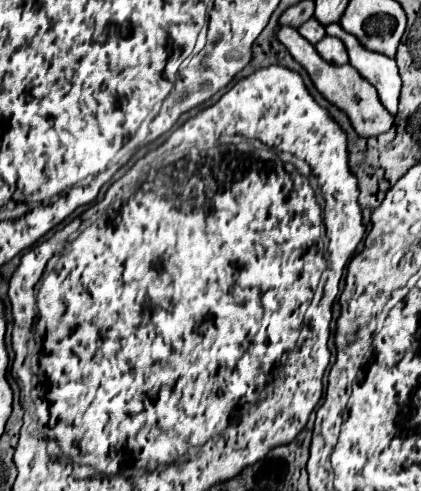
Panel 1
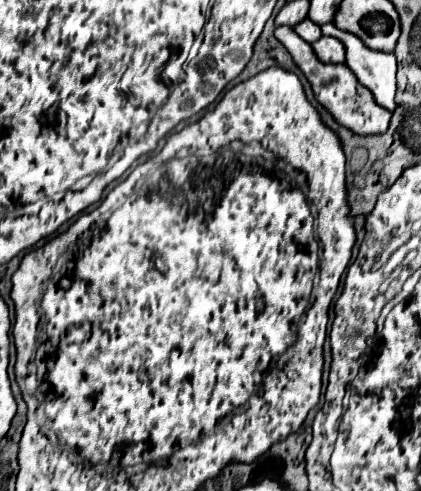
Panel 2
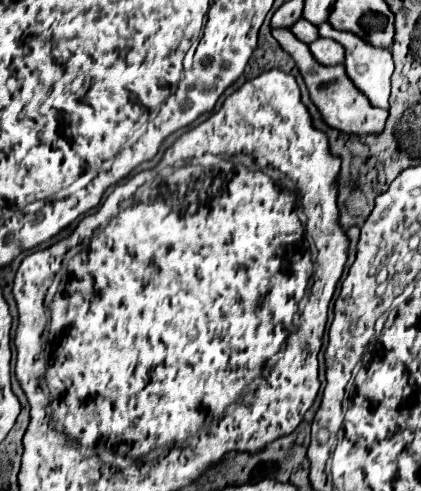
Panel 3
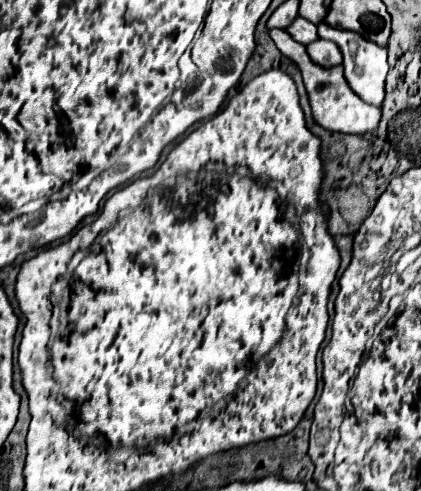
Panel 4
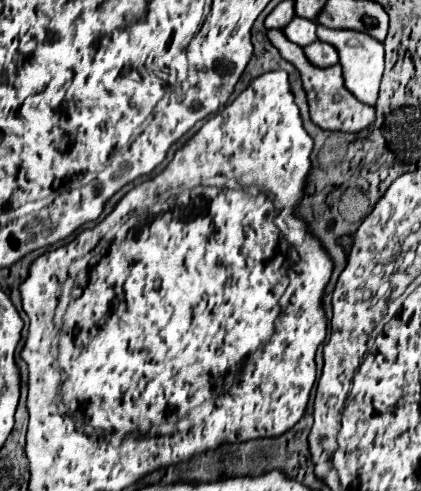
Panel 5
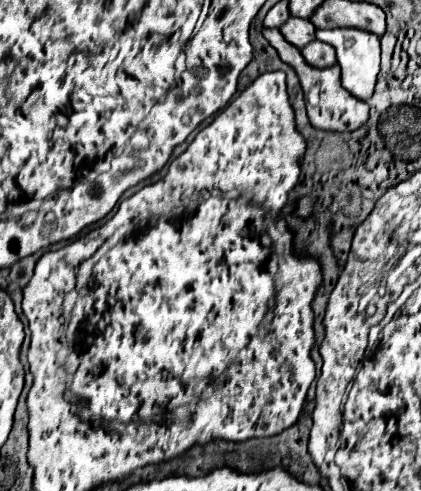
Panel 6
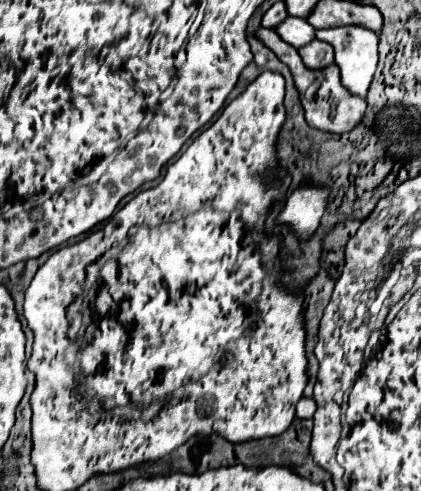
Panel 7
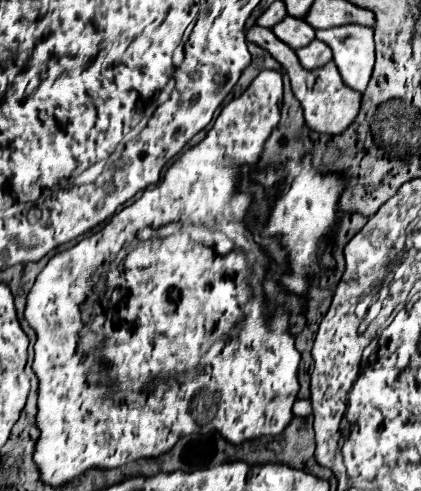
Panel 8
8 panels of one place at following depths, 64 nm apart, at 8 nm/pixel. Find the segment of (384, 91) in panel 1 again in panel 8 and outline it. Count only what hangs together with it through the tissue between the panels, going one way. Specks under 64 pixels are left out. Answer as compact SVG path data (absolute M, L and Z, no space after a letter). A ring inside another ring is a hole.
M348 24L318 30L316 38L332 48L344 84L362 94L374 70L374 30L368 26Z

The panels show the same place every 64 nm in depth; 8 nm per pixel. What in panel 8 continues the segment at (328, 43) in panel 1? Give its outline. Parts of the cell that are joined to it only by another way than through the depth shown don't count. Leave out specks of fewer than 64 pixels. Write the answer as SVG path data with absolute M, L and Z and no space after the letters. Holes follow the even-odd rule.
M312 40L312 44L296 50L296 54L300 58L300 64L306 70L322 68L324 64L328 64L332 60L332 50L324 42L320 42L320 40Z

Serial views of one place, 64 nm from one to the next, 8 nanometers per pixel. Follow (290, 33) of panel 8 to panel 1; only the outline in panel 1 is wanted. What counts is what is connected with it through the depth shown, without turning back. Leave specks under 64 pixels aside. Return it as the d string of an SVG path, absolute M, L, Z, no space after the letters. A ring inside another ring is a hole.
M316 18L304 22L304 24L298 28L298 32L300 32L300 34L302 34L310 44L316 44L316 42L320 42L320 40L326 36L324 26L322 26Z

